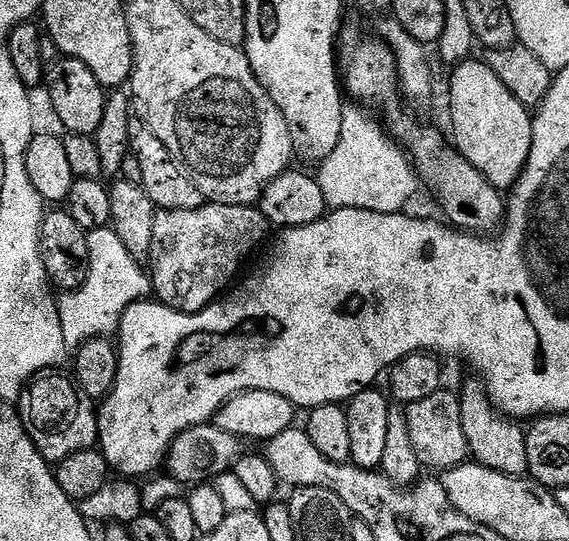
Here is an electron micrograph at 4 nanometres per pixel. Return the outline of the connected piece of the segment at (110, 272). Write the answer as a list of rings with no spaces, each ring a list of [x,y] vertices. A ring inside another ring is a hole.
[[[114,228],[88,230],[89,272],[85,284],[78,290],[69,290],[58,295],[62,334],[65,335],[65,348],[74,352],[92,338],[98,338],[103,330],[118,331],[119,321],[133,303],[144,297],[143,285],[149,282],[149,274],[141,267],[140,259],[129,256],[129,248],[121,244]]]

